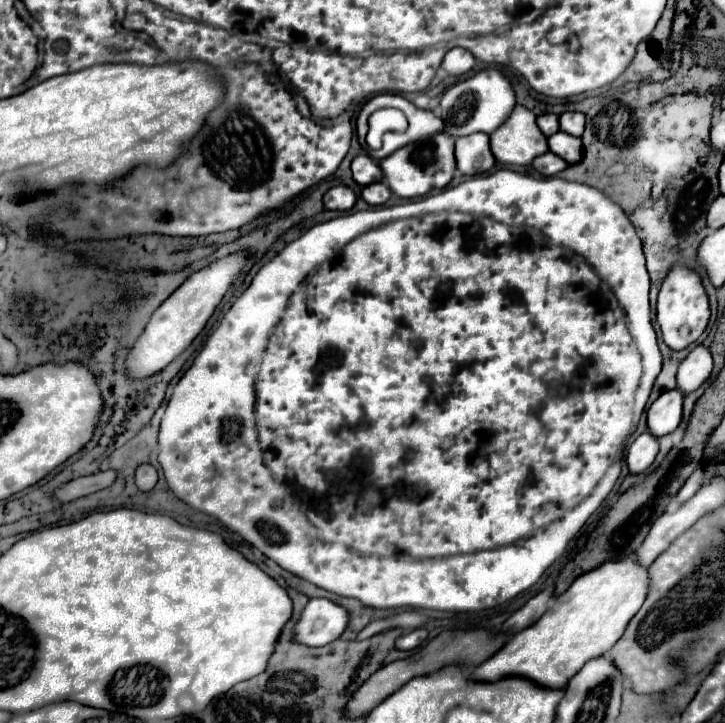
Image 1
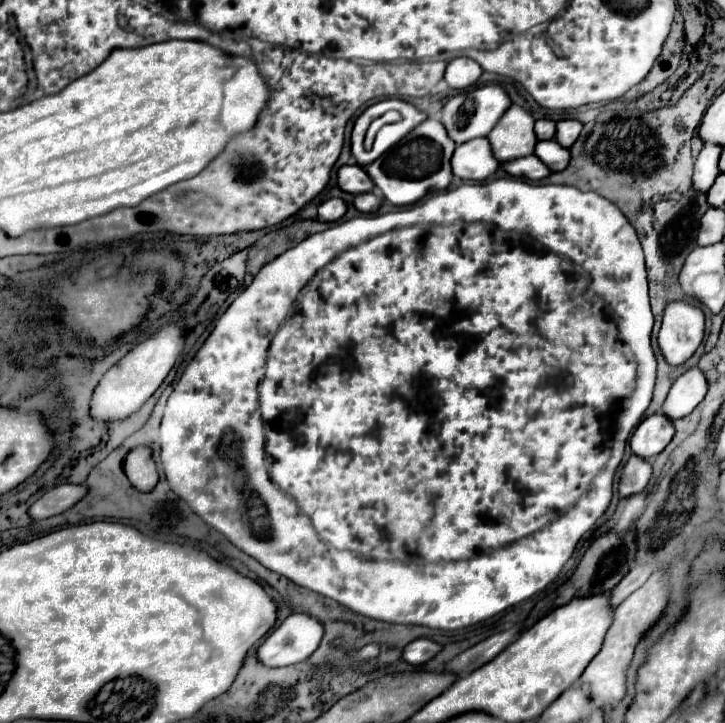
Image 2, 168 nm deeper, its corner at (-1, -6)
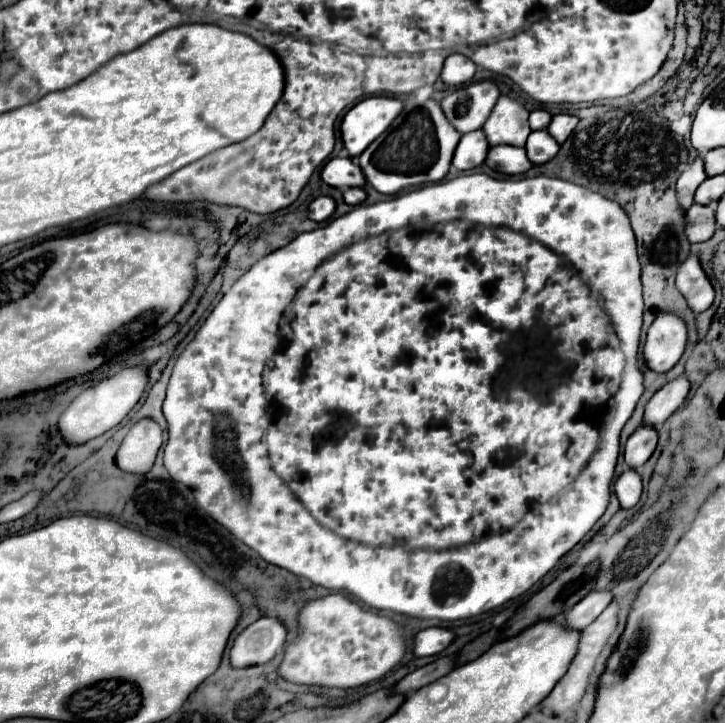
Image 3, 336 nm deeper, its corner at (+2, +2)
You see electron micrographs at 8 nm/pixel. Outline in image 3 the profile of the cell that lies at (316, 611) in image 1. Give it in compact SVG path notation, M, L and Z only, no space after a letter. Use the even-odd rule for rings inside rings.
M262 617L248 625L236 639L230 649L230 665L234 669L262 665L270 661L278 649L284 647L286 629L280 619Z

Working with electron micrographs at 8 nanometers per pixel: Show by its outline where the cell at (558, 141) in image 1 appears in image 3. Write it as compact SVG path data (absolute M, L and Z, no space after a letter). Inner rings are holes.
M532 131L528 141L526 141L526 153L528 159L536 165L550 161L556 153L558 153L558 143L554 141L554 137L548 131Z

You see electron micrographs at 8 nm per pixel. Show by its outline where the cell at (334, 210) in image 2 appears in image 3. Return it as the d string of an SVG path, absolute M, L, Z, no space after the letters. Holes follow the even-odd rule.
M316 197L308 207L308 219L322 223L332 217L334 209L336 209L336 203L332 197Z

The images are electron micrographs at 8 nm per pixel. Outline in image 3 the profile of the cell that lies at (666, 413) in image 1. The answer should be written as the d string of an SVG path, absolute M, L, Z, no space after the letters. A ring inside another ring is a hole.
M642 425L626 443L626 451L624 451L626 465L630 469L640 469L650 459L650 455L654 453L656 441L658 441L656 429Z

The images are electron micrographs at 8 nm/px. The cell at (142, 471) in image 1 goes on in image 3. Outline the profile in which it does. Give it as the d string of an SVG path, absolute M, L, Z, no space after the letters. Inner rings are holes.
M140 419L126 433L116 453L116 465L128 473L148 473L162 441L162 429L154 419Z

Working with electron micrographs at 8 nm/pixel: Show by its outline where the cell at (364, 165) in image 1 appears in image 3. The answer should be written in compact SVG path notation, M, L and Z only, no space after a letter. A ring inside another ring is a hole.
M334 157L322 169L322 181L330 187L348 189L348 187L364 187L366 179L358 163L350 157Z

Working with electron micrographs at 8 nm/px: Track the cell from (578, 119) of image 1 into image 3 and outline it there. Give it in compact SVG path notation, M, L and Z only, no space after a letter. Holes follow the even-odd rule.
M556 115L556 117L552 117L552 123L550 123L548 131L550 131L550 135L554 135L554 139L558 143L564 143L566 137L576 127L576 123L578 123L578 117L572 117L572 115Z

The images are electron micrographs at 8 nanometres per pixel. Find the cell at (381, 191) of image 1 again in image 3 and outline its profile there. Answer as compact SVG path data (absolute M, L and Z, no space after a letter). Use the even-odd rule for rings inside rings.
M346 189L344 191L344 203L348 203L348 205L360 205L360 203L364 203L364 199L366 199L364 189Z

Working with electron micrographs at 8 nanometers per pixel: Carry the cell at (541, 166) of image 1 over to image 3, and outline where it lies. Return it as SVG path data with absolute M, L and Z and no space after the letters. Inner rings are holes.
M490 147L486 165L504 175L520 175L532 167L522 147Z

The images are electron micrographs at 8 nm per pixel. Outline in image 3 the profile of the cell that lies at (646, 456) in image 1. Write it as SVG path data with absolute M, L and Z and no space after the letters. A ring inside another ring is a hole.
M626 469L618 477L618 481L614 483L614 491L618 495L618 501L620 501L622 509L636 507L636 503L640 501L640 495L642 495L642 479L640 479L638 471Z

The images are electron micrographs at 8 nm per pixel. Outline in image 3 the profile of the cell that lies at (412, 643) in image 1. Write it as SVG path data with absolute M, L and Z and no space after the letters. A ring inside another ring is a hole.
M430 627L416 635L414 639L414 655L426 657L426 655L438 655L444 651L452 641L456 639L456 633L452 629L444 627Z

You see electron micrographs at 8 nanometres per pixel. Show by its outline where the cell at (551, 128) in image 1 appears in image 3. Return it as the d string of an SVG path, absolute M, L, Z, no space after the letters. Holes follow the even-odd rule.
M538 109L538 111L532 111L530 113L530 127L536 131L536 129L546 129L548 125L550 125L550 113L548 111L542 111L542 109Z

